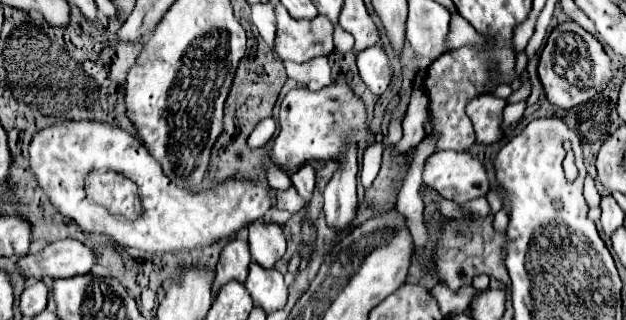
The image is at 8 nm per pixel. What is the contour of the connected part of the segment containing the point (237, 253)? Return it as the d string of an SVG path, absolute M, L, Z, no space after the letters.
M237 235L231 237L219 255L215 281L213 281L213 295L219 291L221 285L225 285L231 279L237 279L243 283L247 277L249 263L251 263L251 255L247 249L247 239L241 239Z

